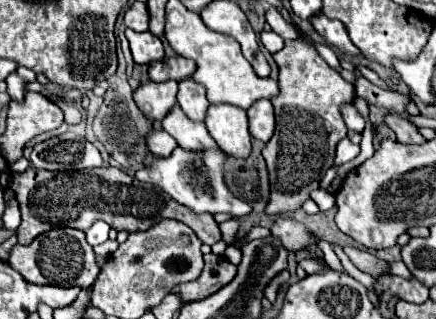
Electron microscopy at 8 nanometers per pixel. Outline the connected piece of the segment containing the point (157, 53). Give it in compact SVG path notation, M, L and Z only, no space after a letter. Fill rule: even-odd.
M127 29L125 35L127 35L127 41L131 45L131 53L133 53L135 63L149 65L153 61L163 61L165 59L163 43L153 33L149 33L149 31L137 33L133 29Z

